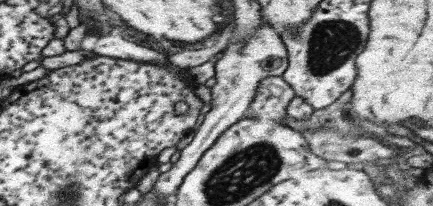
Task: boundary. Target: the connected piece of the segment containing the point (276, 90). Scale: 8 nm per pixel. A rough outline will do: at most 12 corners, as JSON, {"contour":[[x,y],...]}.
{"contour":[[280,76],[256,89],[247,114],[286,125],[294,89]]}

